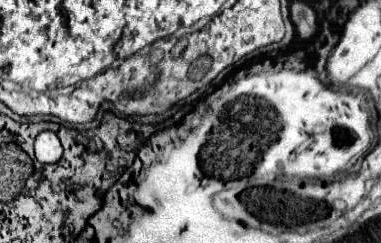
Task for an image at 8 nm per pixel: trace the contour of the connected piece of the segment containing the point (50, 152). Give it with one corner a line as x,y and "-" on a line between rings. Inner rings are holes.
45,130
35,138
35,156
43,164
53,164
61,158
63,148
59,136
53,130

